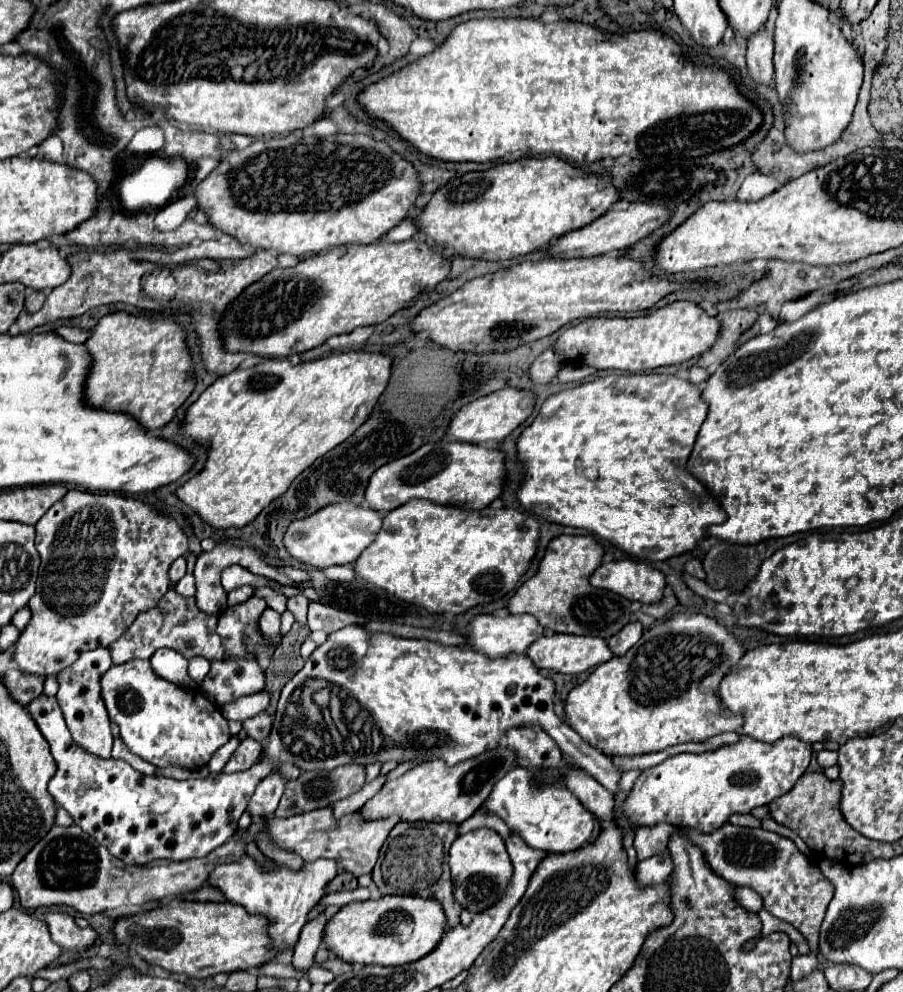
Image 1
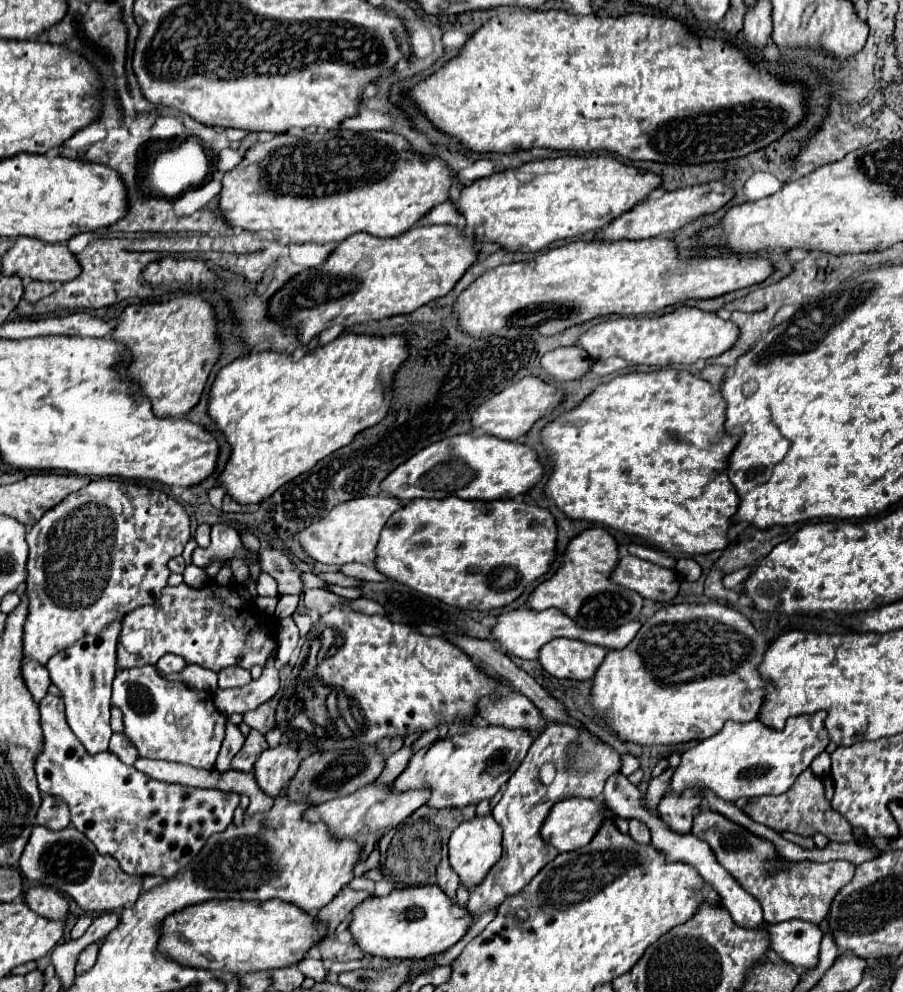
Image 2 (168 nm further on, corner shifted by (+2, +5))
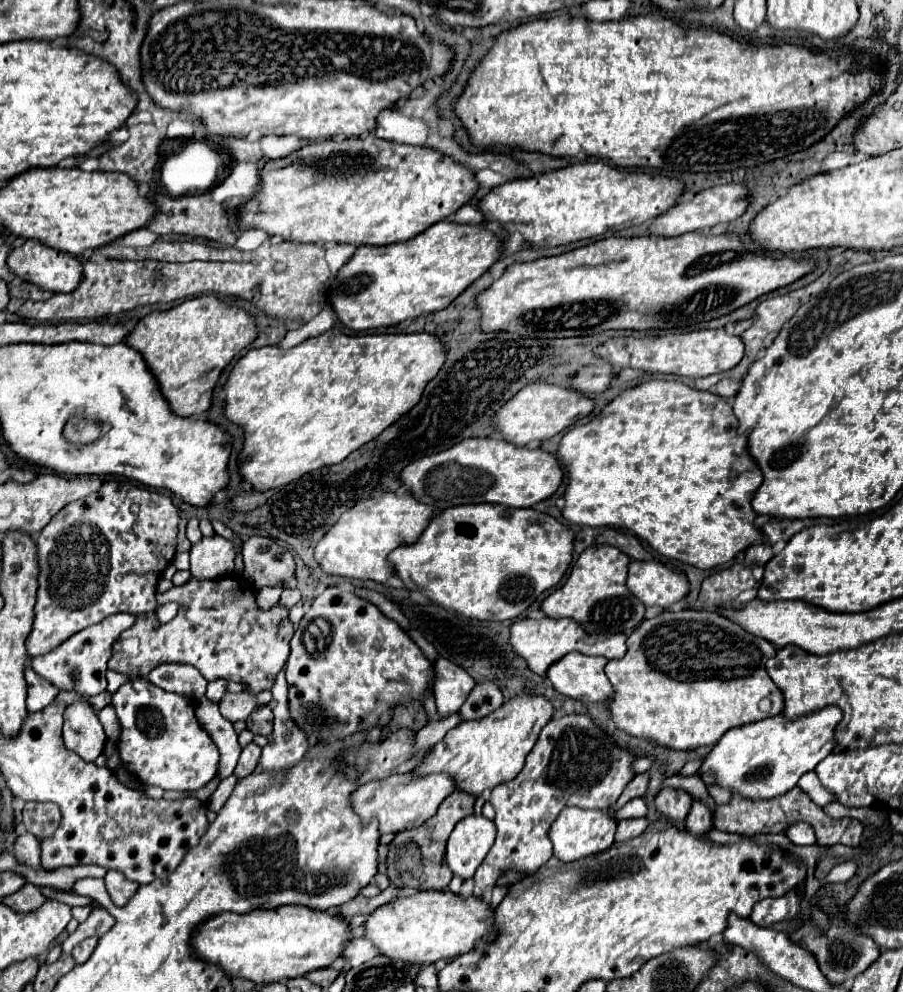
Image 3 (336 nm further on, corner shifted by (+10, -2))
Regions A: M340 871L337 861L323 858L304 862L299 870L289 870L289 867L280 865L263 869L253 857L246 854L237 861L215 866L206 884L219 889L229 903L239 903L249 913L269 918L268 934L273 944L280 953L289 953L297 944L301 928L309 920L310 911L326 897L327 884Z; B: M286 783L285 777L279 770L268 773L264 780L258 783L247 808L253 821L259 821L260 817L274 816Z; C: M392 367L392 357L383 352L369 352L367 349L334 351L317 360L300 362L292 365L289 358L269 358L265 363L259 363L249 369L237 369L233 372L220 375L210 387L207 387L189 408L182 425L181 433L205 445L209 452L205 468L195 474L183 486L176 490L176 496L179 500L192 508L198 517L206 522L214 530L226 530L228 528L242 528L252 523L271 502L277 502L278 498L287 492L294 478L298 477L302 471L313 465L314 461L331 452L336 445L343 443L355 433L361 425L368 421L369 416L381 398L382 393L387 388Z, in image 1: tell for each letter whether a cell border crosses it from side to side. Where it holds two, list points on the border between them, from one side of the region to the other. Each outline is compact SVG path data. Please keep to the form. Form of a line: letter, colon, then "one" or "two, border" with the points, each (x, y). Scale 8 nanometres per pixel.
A: one
B: one
C: one

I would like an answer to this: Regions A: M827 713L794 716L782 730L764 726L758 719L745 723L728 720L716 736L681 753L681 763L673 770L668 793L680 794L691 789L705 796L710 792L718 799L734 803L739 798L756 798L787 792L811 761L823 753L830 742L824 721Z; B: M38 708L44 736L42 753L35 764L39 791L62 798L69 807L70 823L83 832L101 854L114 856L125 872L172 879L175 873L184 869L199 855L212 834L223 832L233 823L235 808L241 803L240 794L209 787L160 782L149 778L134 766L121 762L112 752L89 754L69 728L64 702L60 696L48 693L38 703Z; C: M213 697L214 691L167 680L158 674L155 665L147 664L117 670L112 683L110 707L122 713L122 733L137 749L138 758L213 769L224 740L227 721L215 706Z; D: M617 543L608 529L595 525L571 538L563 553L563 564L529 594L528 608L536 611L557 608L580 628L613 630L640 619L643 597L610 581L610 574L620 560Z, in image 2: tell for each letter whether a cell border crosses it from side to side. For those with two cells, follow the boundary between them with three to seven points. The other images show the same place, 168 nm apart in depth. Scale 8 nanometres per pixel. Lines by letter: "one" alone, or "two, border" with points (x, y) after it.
A: one
B: one
C: one
D: one

